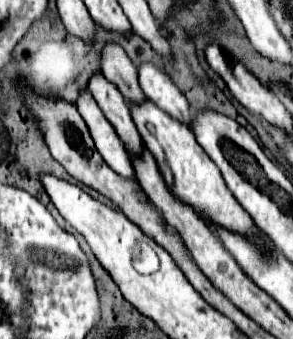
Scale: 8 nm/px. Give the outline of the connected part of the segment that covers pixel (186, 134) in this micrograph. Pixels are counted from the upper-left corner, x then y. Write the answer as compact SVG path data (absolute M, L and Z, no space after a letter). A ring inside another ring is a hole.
M144 97L140 103L130 101L128 105L130 105L132 119L136 123L136 129L142 135L142 141L146 143L150 153L156 157L160 173L162 173L164 181L168 183L170 191L178 199L192 205L204 221L214 221L230 231L244 233L256 245L262 245L262 249L266 249L270 245L270 239L266 235L262 235L262 231L254 225L252 217L238 205L238 201L234 201L232 193L226 189L226 183L222 181L220 169L204 153L204 149L198 145L198 141L194 141L192 129L188 125L182 125L180 121L174 121L174 117L170 117L164 109L158 109L158 105L154 105L154 101L150 101L148 97Z

